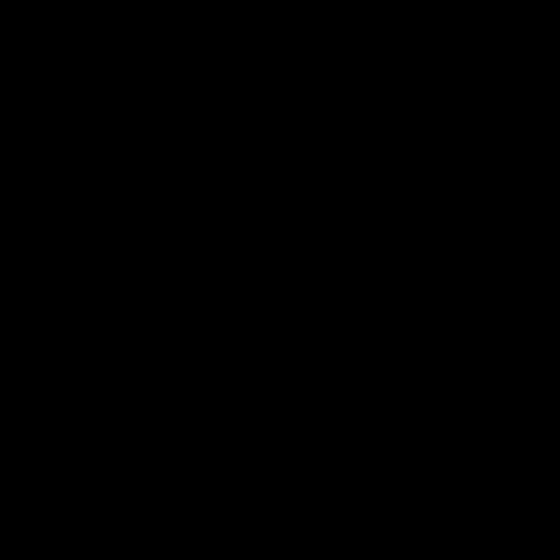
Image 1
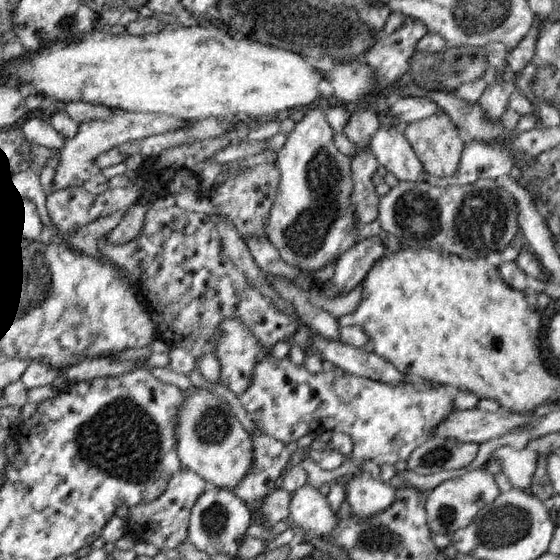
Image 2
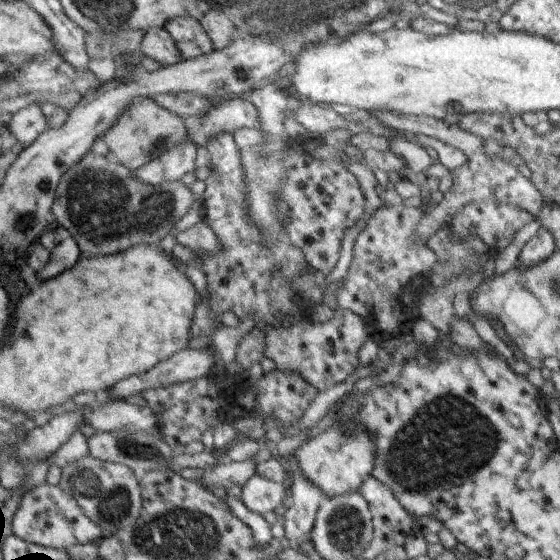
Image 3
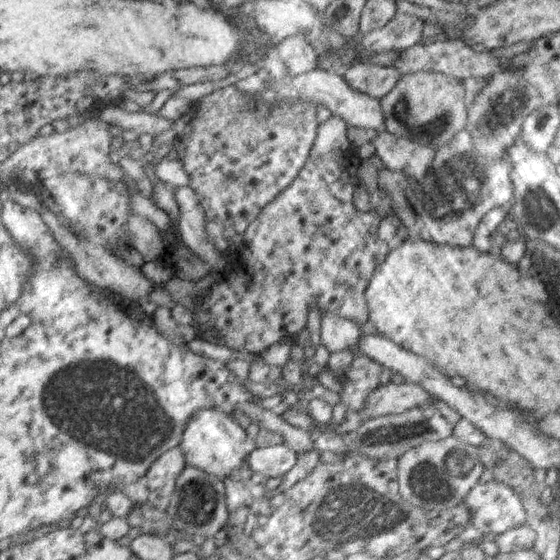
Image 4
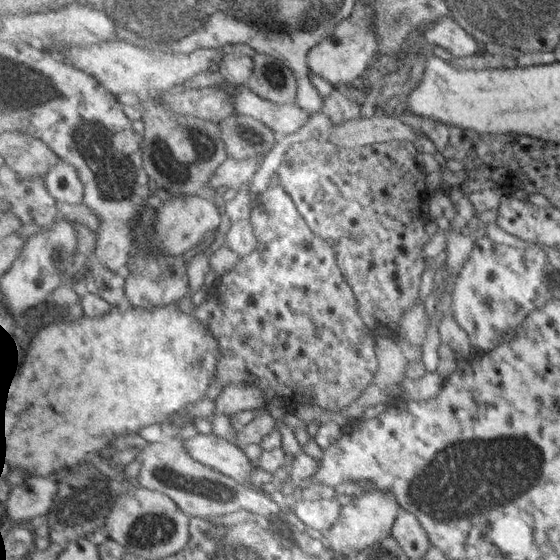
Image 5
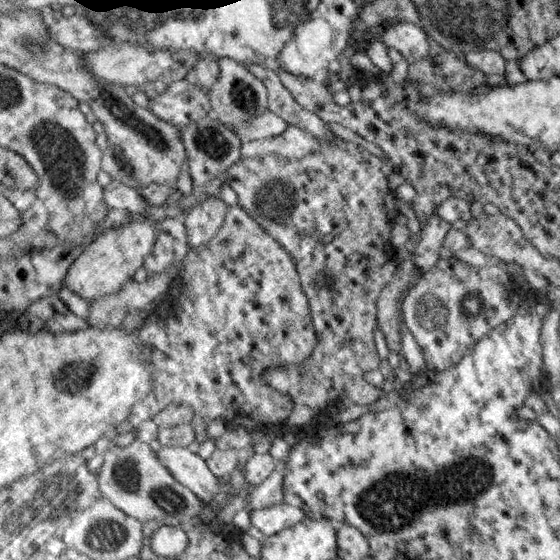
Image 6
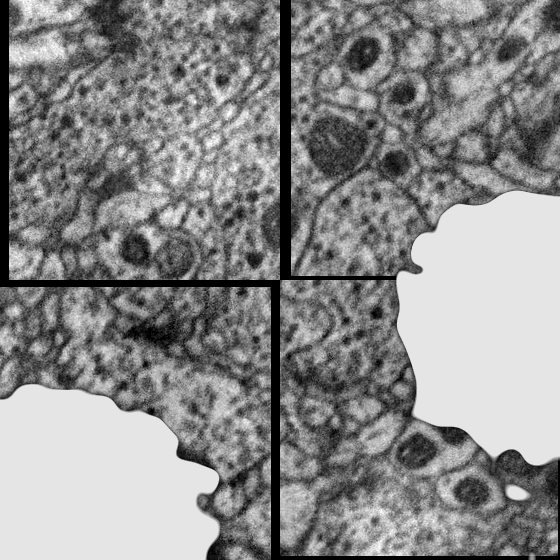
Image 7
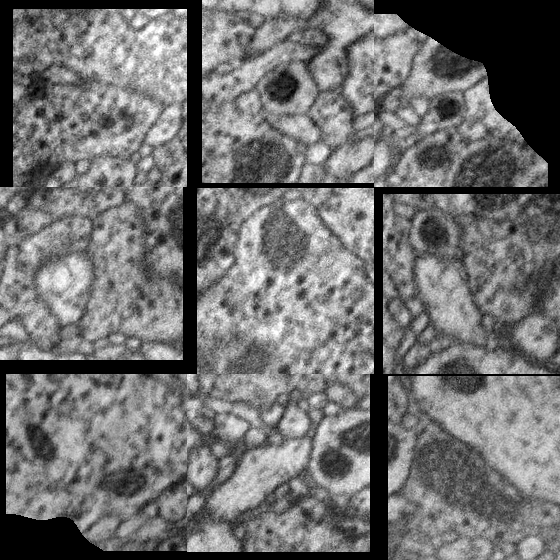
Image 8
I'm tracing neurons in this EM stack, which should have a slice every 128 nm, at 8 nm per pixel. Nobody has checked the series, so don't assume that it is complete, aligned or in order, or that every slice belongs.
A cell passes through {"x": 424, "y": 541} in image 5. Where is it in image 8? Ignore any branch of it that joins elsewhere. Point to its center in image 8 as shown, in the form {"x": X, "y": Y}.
{"x": 173, "y": 504}

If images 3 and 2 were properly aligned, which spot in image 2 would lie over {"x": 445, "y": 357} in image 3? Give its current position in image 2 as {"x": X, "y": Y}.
{"x": 126, "y": 354}

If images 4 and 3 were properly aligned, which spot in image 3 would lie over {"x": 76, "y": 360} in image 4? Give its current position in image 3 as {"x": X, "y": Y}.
{"x": 470, "y": 400}

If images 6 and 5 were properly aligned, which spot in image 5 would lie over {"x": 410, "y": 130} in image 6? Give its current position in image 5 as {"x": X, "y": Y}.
{"x": 449, "y": 119}

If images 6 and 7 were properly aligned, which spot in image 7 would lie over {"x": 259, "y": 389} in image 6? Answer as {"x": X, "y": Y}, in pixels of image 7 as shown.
{"x": 325, "y": 340}

